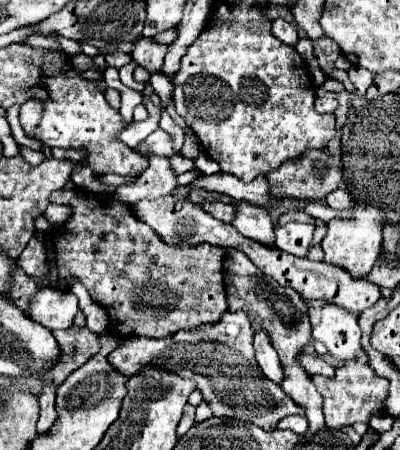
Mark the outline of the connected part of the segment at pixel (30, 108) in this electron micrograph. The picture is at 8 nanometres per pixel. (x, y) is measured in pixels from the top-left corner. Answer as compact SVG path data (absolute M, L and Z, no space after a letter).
M35 99L28 100L20 108L19 119L23 130L30 138L33 136L35 127L42 117L41 102Z

